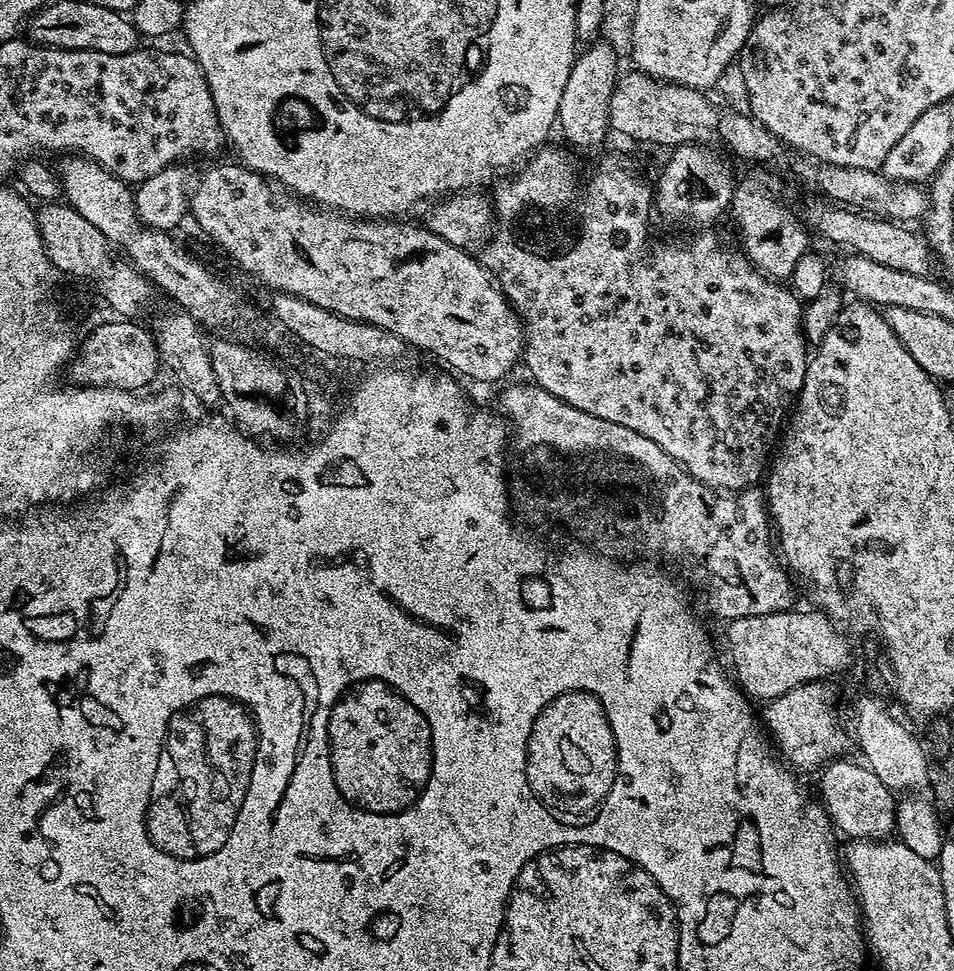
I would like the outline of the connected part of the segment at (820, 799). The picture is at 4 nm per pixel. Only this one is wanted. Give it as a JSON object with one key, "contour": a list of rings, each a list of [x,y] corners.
{"contour":[[[846,758],[829,761],[819,773],[820,793],[814,796],[818,814],[826,814],[831,822],[831,830],[837,834],[888,834],[896,825],[896,800],[877,775],[867,765],[848,762]]]}

